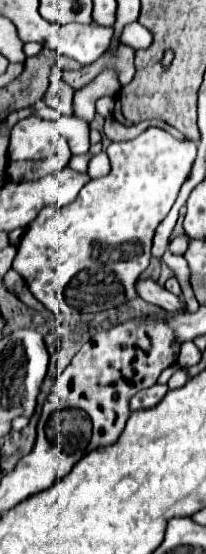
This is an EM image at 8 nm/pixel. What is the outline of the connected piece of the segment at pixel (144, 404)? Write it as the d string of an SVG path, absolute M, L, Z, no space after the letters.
M154 385L150 389L142 389L134 399L130 399L130 409L132 411L140 411L140 409L156 407L164 399L166 391L168 391L166 385Z

